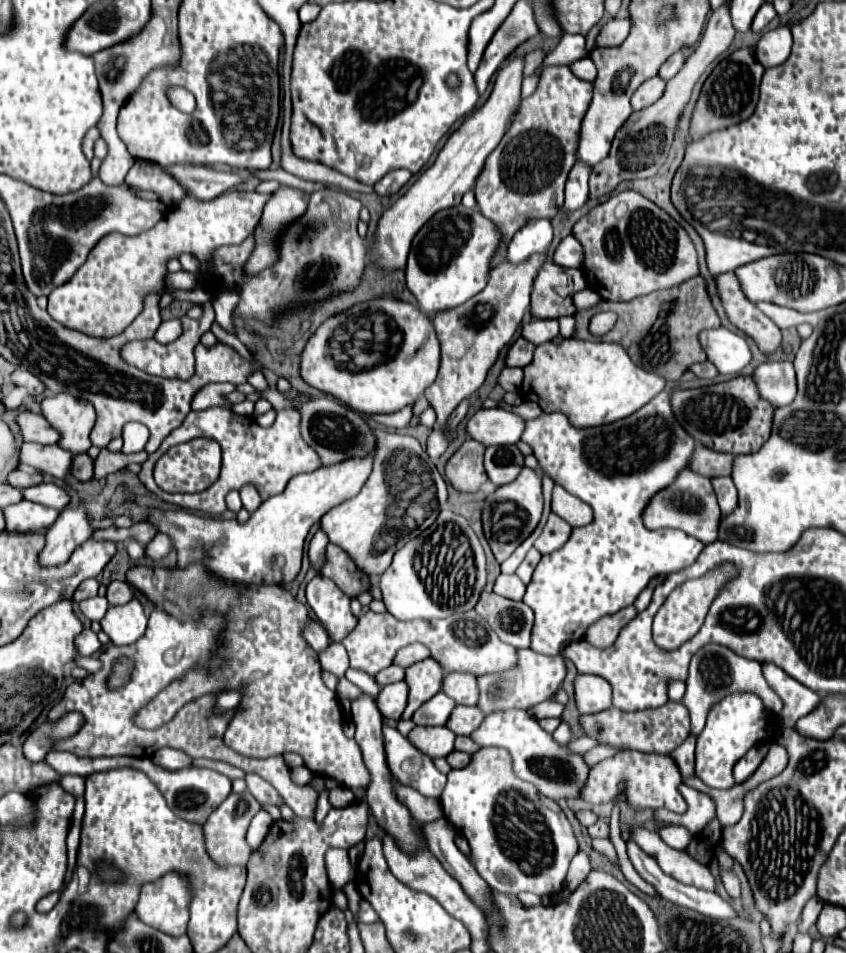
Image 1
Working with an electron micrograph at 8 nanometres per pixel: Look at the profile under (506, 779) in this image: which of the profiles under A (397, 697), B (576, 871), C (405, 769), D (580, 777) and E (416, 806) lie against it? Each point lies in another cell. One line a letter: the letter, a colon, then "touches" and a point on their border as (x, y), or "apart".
A: apart
B: touches (569, 867)
C: touches (445, 786)
D: touches (517, 776)
E: touches (441, 807)

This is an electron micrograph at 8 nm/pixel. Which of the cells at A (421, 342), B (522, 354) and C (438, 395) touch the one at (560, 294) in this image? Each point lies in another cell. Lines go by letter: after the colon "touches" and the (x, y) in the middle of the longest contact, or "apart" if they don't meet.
A: apart
B: apart
C: touches (533, 281)

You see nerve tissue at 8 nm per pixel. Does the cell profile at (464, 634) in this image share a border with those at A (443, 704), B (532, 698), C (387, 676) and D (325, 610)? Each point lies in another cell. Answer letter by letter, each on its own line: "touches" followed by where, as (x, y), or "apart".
A: apart
B: touches (503, 671)
C: touches (384, 668)
D: touches (351, 631)

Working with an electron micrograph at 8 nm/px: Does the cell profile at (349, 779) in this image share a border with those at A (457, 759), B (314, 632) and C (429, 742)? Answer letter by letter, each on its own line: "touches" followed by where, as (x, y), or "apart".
A: apart
B: touches (306, 640)
C: apart

